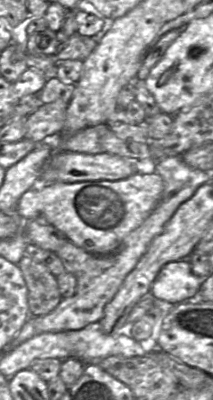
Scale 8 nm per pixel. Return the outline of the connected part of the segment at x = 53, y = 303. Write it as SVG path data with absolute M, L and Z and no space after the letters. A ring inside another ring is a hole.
M27 255L17 265L27 285L31 316L52 312L62 300L56 277L46 266Z

